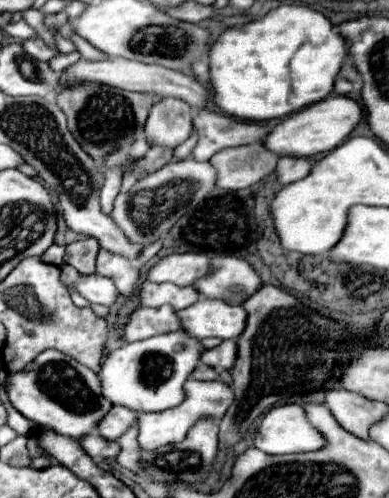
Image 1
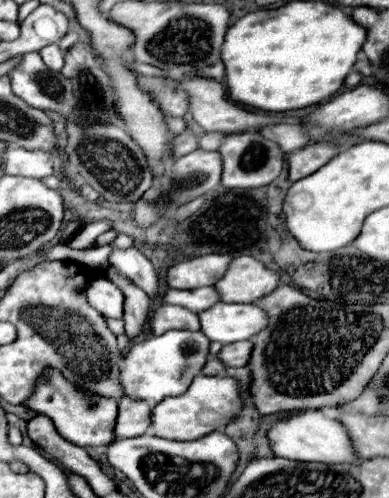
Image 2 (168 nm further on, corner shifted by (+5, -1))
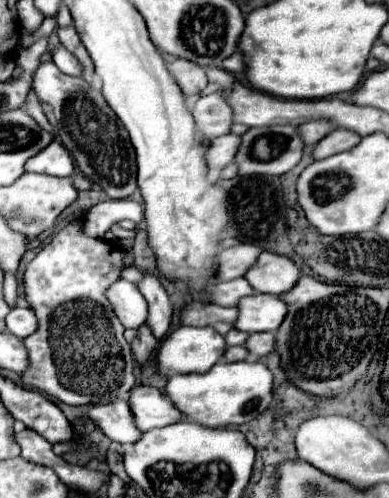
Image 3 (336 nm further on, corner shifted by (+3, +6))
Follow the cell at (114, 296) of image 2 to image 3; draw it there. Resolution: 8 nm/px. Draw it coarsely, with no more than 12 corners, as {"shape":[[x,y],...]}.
{"shape":[[116,281],[106,291],[124,327],[138,329],[148,317],[134,283]]}

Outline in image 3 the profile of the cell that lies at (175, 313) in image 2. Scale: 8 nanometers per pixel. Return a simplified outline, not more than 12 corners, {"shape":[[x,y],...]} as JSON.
{"shape":[[202,301],[180,311],[182,325],[228,333],[238,311]]}

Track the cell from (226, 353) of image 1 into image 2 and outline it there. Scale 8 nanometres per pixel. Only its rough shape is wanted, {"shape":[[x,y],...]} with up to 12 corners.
{"shape":[[252,342],[226,344],[218,356],[228,366],[246,366]]}

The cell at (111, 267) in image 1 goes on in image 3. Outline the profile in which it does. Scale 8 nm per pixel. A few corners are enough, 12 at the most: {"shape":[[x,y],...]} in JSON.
{"shape":[[148,323],[140,325],[132,341],[132,353],[138,363],[146,363],[156,349]]}

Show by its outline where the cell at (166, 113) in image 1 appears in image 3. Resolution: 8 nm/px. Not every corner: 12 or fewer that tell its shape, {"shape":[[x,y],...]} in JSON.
{"shape":[[174,59],[170,75],[186,97],[206,89],[204,69],[192,61]]}

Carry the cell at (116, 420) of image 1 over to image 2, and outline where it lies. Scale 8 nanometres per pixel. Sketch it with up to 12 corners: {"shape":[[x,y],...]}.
{"shape":[[124,396],[118,402],[116,436],[150,430],[150,404]]}

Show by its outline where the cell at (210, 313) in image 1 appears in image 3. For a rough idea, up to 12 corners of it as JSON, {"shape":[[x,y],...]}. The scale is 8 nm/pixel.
{"shape":[[276,295],[238,301],[234,329],[276,331],[286,303]]}

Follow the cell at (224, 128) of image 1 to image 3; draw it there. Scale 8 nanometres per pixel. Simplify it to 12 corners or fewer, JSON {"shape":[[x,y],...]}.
{"shape":[[328,121],[298,127],[304,145],[316,145],[332,131]]}

